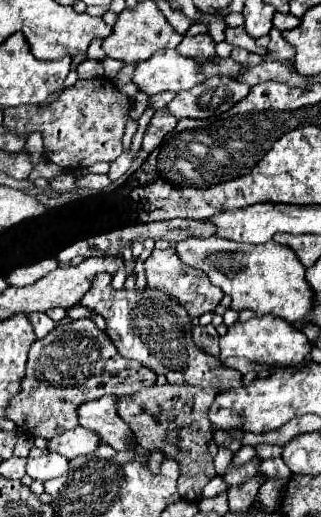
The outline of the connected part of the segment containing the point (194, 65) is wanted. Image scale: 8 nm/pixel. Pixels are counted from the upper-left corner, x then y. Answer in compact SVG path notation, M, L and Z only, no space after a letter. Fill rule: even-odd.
M166 49L166 51L156 51L150 59L142 61L136 65L136 71L132 75L132 81L140 87L140 91L148 93L148 95L154 95L154 93L162 93L162 91L182 91L182 89L190 89L190 87L196 87L198 83L204 83L206 79L214 77L214 75L222 75L222 77L228 77L228 79L236 79L236 75L240 75L244 71L244 67L240 63L236 63L234 59L226 57L212 57L204 63L198 63L196 59L190 59L190 57L182 57L180 53L176 53L174 49Z

